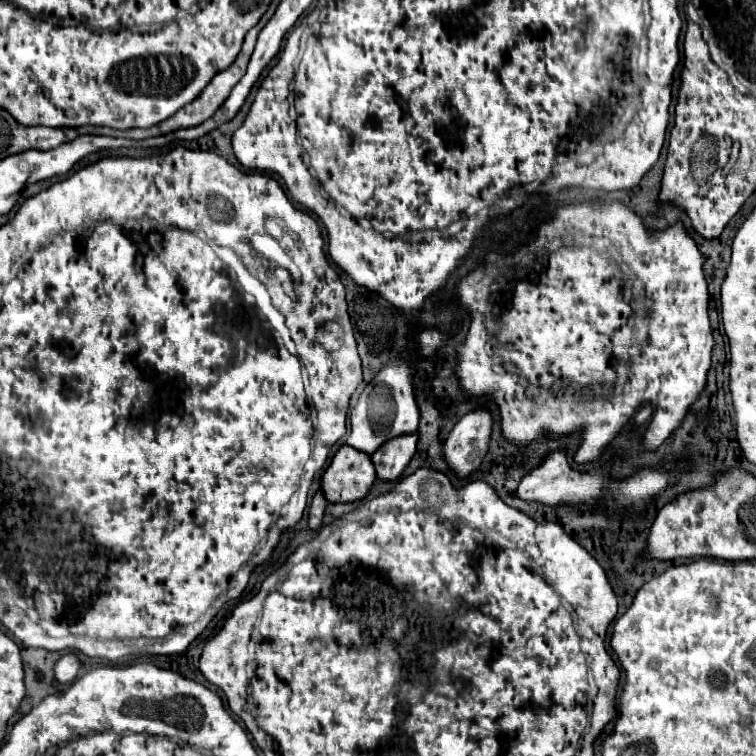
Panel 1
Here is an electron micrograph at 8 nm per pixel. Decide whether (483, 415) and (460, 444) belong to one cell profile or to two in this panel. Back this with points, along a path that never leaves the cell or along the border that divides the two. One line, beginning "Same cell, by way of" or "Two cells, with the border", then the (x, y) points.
Same cell, by way of (466, 429)

